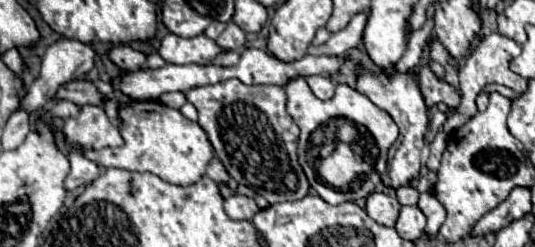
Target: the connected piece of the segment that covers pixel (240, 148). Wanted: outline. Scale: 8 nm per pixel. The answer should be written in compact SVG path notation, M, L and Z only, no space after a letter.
M233 78L189 90L185 98L197 108L199 126L207 132L215 154L231 178L261 194L269 204L307 196L309 182L297 162L299 128L285 110L287 96L281 86L247 86Z

